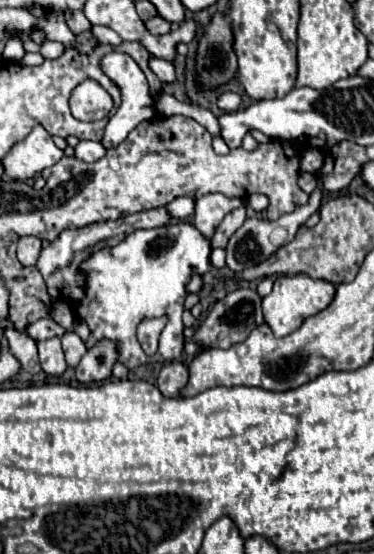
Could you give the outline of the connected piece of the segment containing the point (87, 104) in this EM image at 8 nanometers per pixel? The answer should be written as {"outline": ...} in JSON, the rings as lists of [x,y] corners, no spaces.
{"outline":[[[84,80],[74,88],[70,98],[70,110],[72,116],[84,122],[96,122],[108,116],[112,108],[110,94],[94,80]]]}

